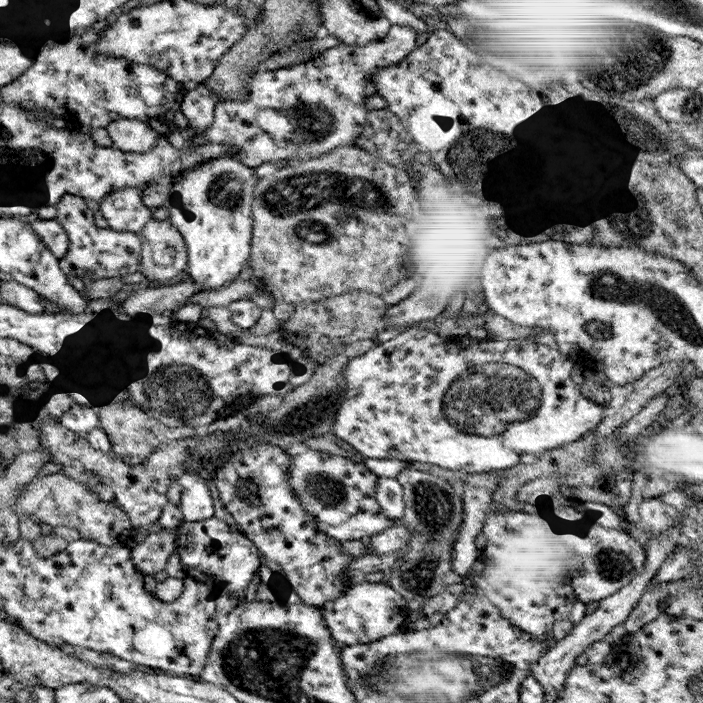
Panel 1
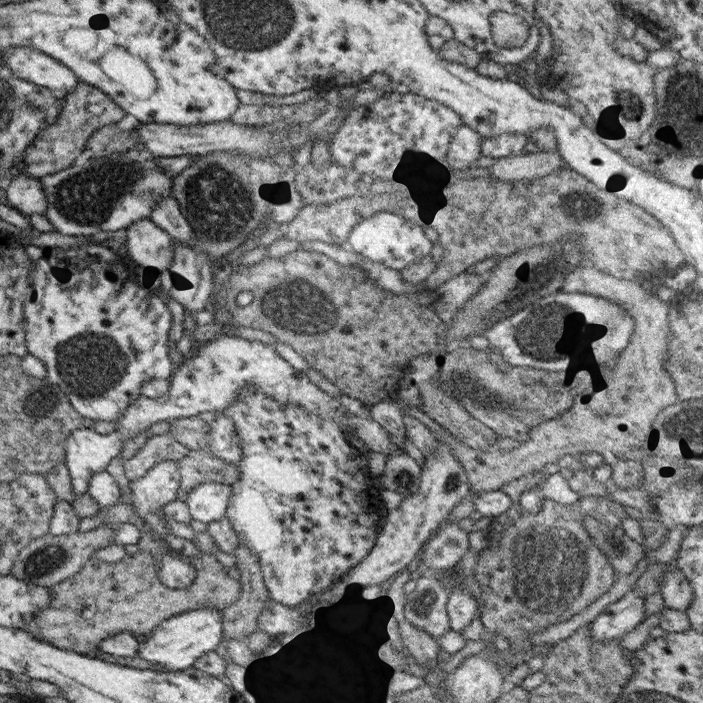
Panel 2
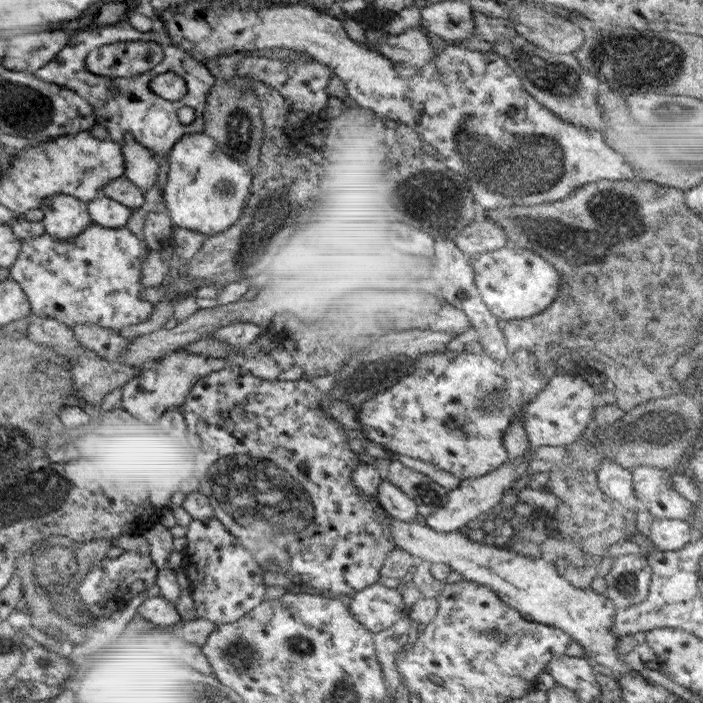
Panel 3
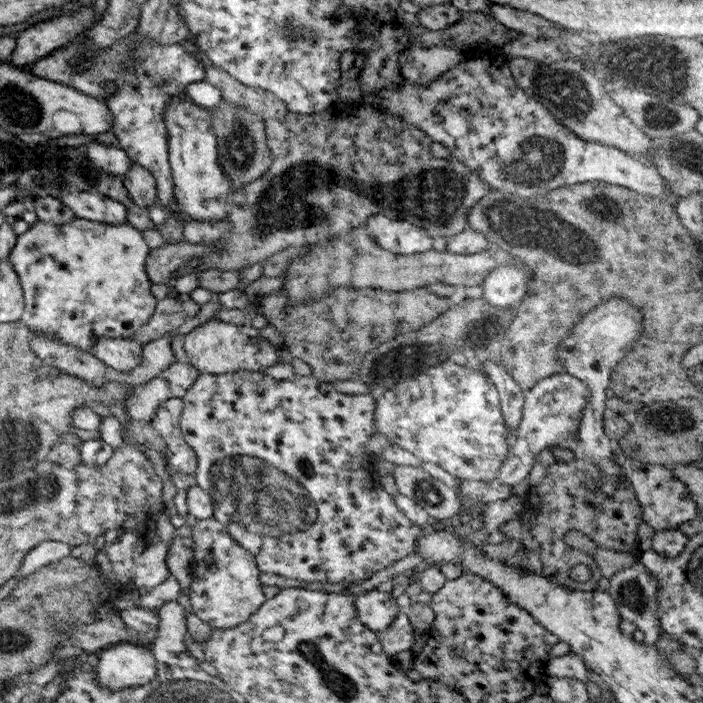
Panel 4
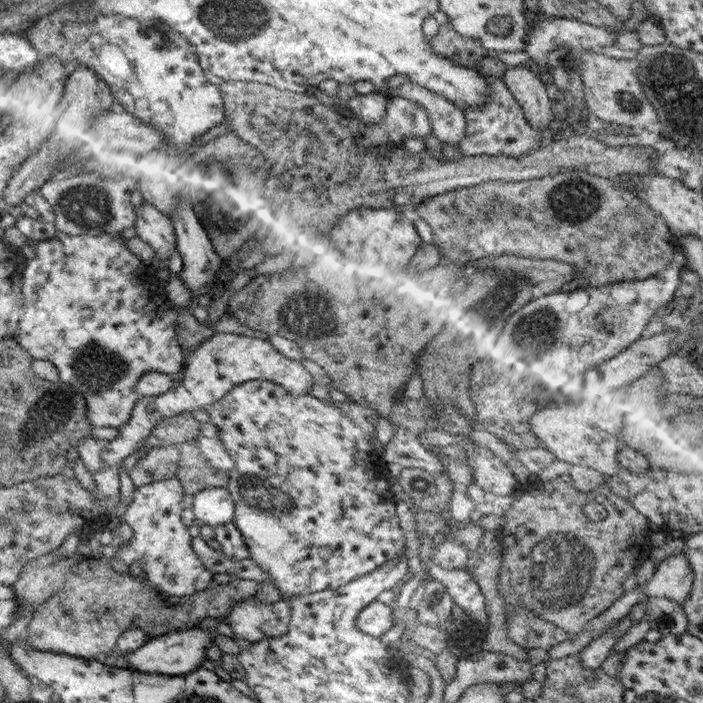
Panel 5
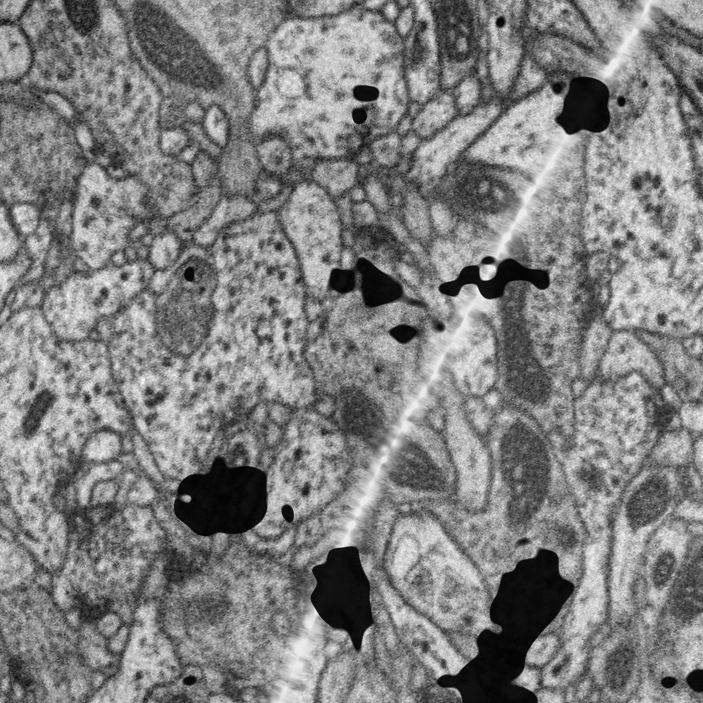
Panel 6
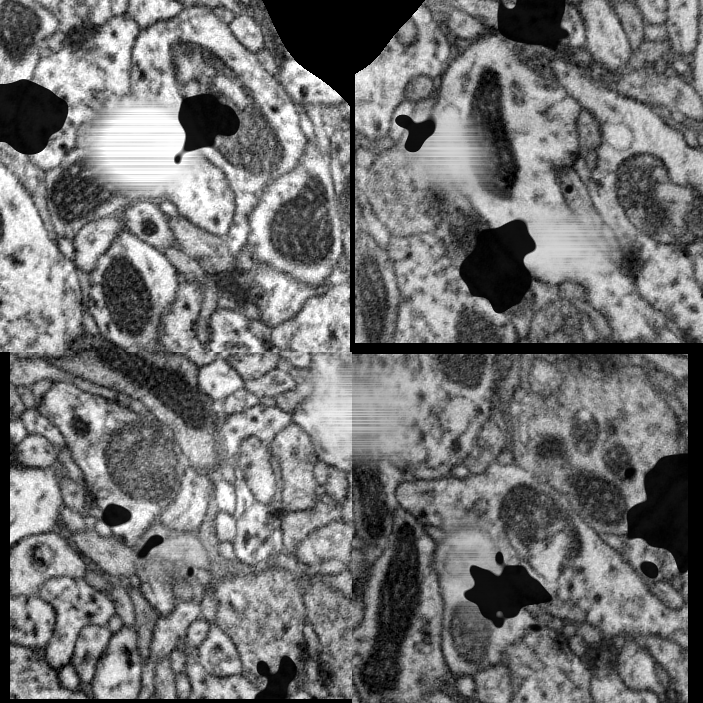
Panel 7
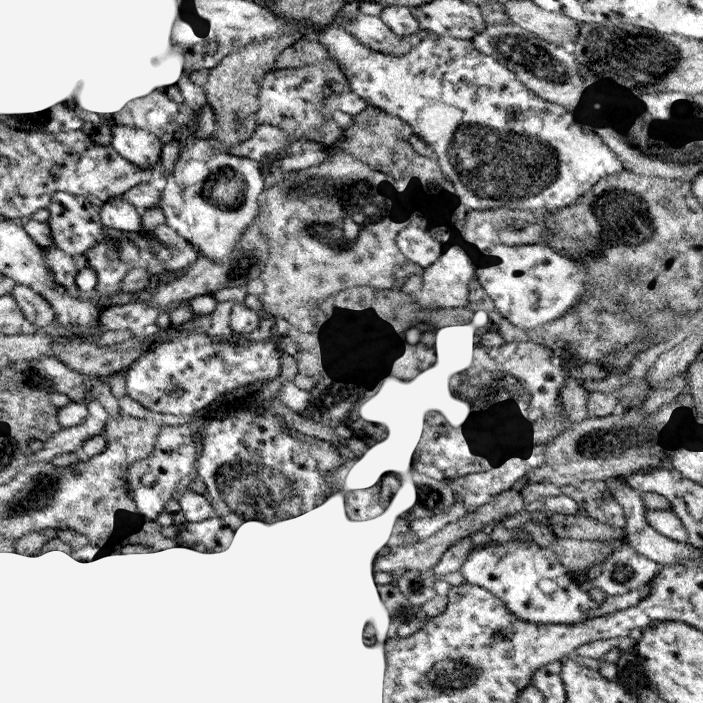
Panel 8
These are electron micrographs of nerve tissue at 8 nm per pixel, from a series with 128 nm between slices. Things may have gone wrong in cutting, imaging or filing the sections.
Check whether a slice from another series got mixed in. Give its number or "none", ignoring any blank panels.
none

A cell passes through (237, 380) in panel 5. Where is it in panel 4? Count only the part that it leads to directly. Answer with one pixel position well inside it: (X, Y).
(215, 348)

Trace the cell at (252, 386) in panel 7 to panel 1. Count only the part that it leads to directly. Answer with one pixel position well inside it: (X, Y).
(150, 557)

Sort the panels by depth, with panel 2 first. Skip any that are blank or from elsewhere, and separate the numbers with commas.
2, 5, 6, 4, 3, 8, 1, 7

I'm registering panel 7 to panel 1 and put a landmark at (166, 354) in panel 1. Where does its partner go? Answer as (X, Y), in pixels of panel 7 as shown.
(120, 496)

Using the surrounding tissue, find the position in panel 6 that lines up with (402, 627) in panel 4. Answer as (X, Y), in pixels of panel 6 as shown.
(96, 478)

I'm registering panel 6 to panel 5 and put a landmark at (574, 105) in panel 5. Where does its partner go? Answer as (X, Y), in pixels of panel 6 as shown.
(649, 505)

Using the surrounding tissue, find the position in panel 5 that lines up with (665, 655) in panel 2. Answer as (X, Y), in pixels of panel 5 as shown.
(673, 659)

